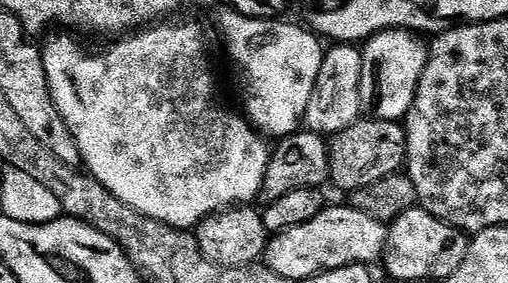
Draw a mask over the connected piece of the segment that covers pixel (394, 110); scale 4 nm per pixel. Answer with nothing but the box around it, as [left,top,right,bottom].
[359,29,427,122]

